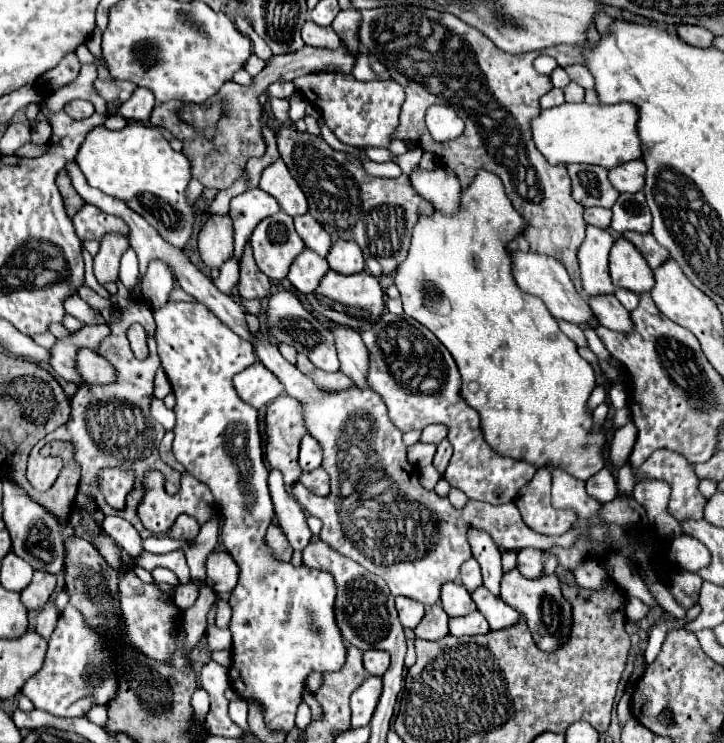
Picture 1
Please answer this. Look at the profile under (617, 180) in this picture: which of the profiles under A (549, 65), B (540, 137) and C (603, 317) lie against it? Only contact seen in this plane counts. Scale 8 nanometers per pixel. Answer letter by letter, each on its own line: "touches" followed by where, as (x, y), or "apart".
A: apart
B: touches (624, 162)
C: apart

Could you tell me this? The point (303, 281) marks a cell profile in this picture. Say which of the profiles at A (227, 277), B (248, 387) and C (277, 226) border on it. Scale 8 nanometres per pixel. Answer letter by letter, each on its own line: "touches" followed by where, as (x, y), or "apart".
A: apart
B: apart
C: touches (291, 263)

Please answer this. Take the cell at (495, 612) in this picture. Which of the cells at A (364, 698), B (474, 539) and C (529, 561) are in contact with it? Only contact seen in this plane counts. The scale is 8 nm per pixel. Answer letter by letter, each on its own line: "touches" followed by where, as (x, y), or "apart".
A: apart
B: touches (489, 590)
C: apart

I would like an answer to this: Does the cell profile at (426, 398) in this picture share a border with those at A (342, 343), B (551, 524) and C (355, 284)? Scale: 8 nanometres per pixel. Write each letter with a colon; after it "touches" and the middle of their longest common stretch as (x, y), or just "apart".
A: touches (369, 358)
B: touches (526, 484)
C: touches (373, 323)

